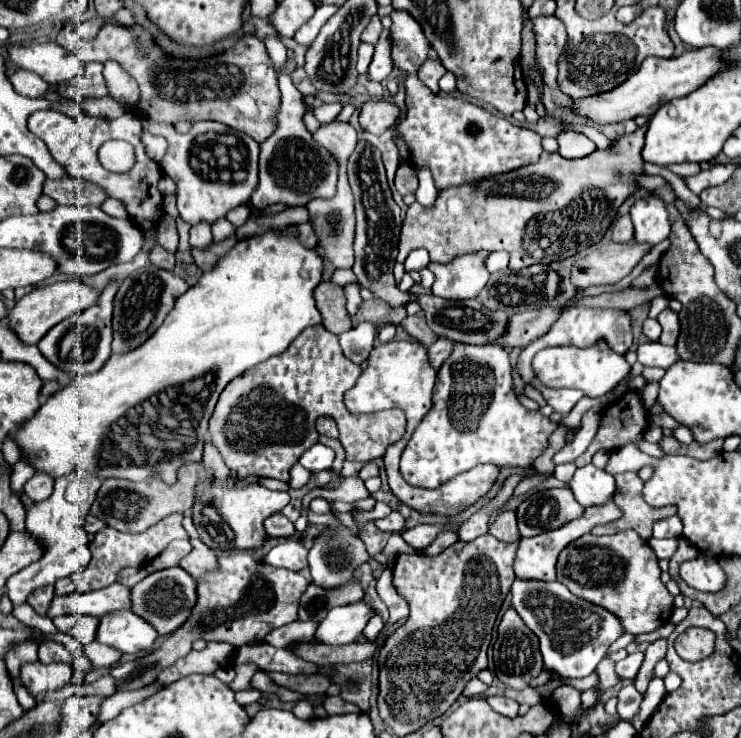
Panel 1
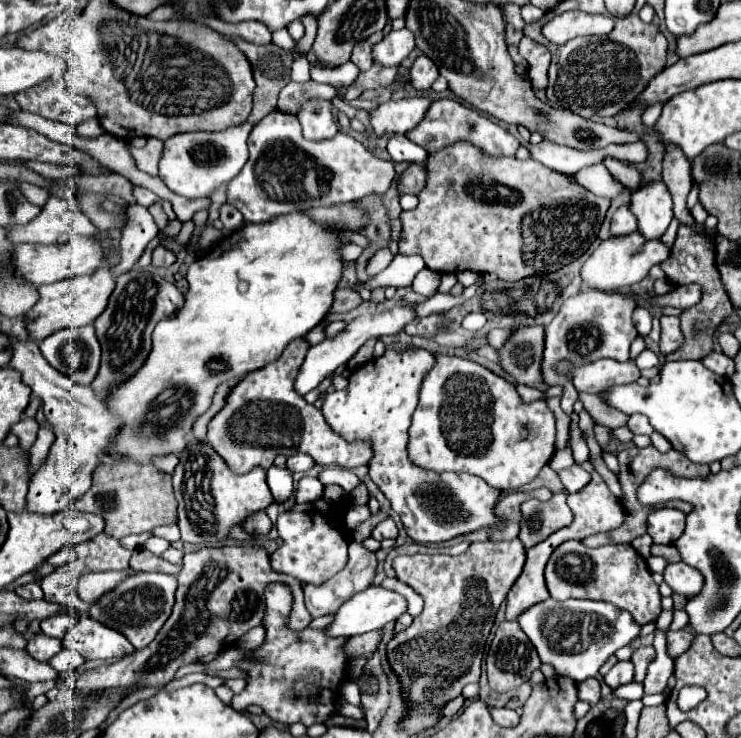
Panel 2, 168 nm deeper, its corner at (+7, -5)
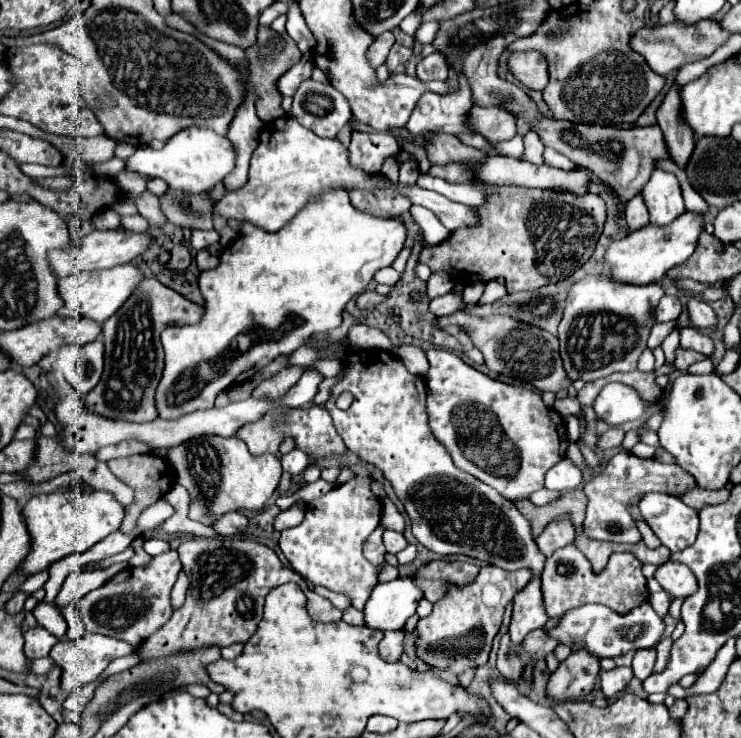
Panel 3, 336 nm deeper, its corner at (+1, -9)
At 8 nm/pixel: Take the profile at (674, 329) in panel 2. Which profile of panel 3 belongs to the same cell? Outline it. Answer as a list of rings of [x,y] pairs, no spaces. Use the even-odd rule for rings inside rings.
[[[680,328],[680,346],[688,348],[688,350],[702,352],[706,356],[710,356],[712,350],[714,350],[712,340],[696,328]]]

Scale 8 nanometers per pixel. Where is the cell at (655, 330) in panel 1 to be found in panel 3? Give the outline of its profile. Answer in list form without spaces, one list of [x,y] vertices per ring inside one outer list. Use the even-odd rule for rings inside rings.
[[[662,296],[660,304],[654,310],[654,320],[656,322],[676,320],[680,312],[682,312],[682,304],[680,304],[680,300],[676,296]]]

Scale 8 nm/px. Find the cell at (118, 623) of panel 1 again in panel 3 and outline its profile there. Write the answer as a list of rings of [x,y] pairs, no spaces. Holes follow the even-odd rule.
[[[84,632],[84,636],[78,640],[78,642],[72,642],[72,640],[60,640],[52,652],[50,652],[50,658],[64,670],[62,674],[62,688],[64,690],[70,690],[70,692],[76,692],[80,690],[86,682],[94,680],[100,676],[100,672],[116,658],[122,658],[122,656],[130,656],[134,654],[136,648],[128,646],[126,642],[120,642],[116,638],[108,638],[108,636],[102,636],[102,634],[92,634],[92,632]]]

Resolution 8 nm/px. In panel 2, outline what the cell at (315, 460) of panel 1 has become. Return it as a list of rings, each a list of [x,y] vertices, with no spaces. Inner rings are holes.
[[[294,454],[286,460],[286,468],[290,472],[306,472],[314,466],[314,460],[308,454]]]

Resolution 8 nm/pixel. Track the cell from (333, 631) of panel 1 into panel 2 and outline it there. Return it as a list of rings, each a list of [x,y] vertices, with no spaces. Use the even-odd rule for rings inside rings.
[[[368,586],[366,590],[358,592],[354,598],[350,598],[346,604],[340,606],[340,610],[336,612],[334,622],[328,626],[328,634],[350,638],[350,636],[356,636],[356,634],[380,630],[384,624],[396,622],[406,612],[406,606],[408,606],[406,598],[400,596],[398,592],[382,588],[382,586]]]

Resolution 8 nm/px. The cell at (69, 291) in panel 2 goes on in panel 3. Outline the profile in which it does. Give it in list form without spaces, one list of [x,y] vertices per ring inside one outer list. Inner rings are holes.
[[[132,264],[114,266],[108,270],[96,270],[96,272],[80,272],[58,280],[58,296],[62,298],[62,308],[56,312],[56,316],[62,318],[92,318],[94,322],[108,320],[132,294],[132,290],[142,280],[142,272]]]

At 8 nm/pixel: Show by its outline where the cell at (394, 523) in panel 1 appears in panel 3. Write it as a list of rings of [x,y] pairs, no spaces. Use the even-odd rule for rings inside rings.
[[[386,530],[384,532],[384,546],[386,546],[386,550],[390,552],[390,554],[396,554],[396,552],[400,552],[408,542],[406,542],[406,538],[400,534],[400,532],[394,532],[394,530]]]

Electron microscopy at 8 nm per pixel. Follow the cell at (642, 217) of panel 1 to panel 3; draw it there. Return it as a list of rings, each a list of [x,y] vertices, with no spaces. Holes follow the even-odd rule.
[[[654,170],[642,188],[642,196],[650,212],[650,224],[668,226],[686,212],[678,178],[670,172]]]

